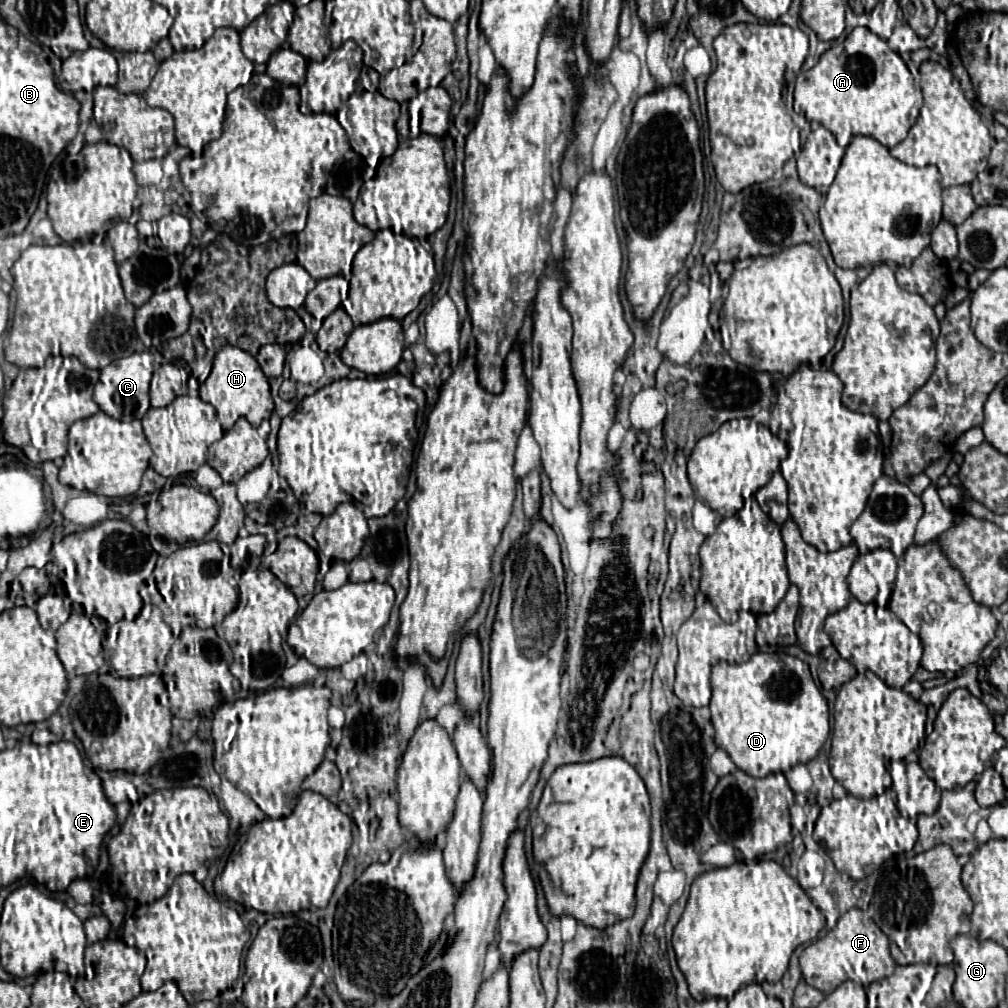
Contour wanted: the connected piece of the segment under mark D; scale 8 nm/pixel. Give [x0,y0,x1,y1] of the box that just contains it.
[710,652,830,778]

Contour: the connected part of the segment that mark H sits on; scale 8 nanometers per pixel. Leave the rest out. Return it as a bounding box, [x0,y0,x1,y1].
[200,346,274,430]

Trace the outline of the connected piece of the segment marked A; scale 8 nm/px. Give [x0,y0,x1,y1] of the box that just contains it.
[794,28,922,148]

